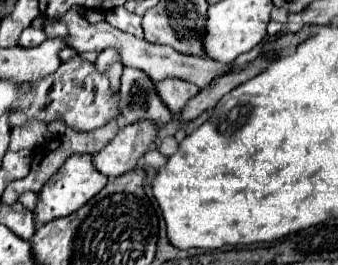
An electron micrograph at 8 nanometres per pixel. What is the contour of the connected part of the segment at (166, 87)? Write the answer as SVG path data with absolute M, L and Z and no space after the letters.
M166 79L162 83L156 83L156 89L174 115L178 115L182 107L186 107L186 103L200 91L194 87L194 83L186 83L182 79Z

